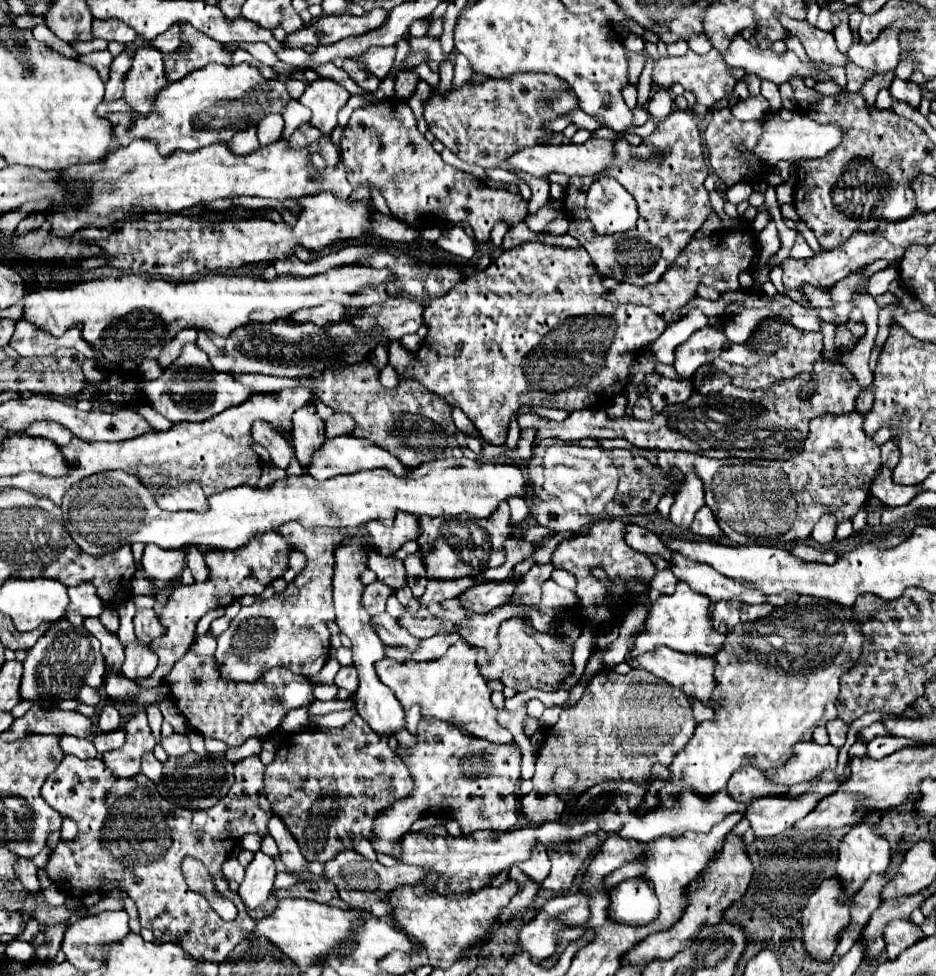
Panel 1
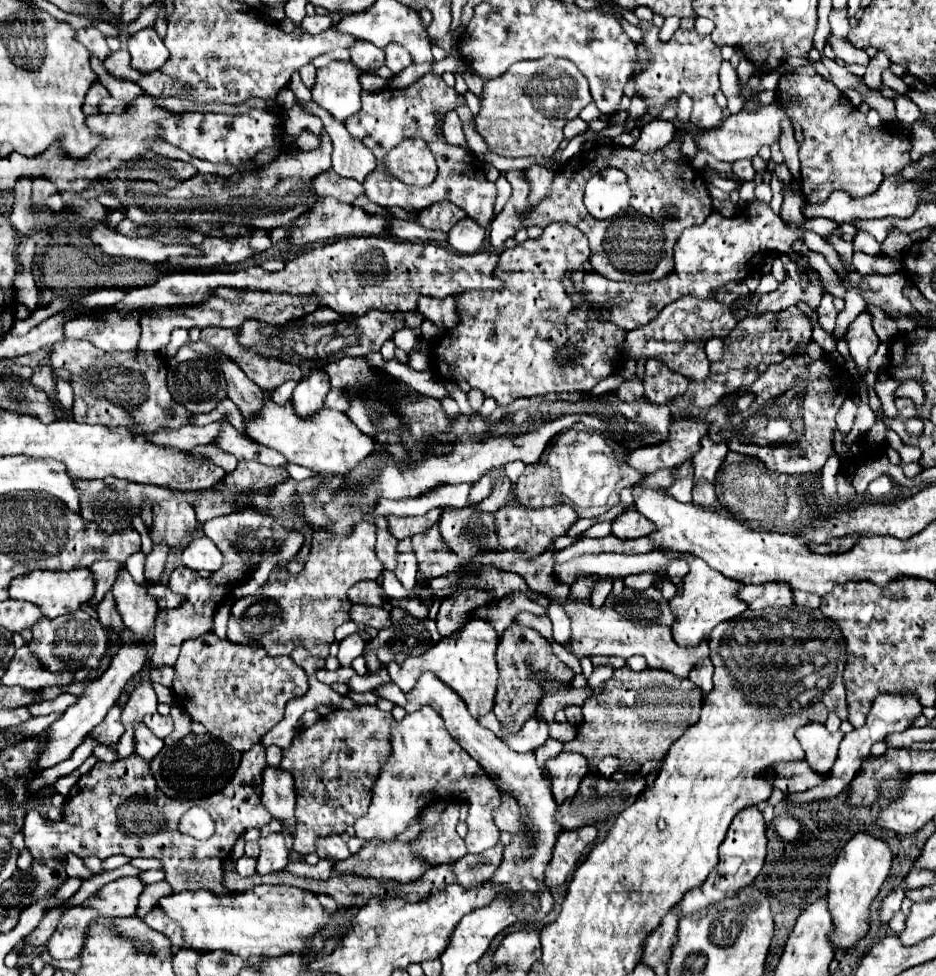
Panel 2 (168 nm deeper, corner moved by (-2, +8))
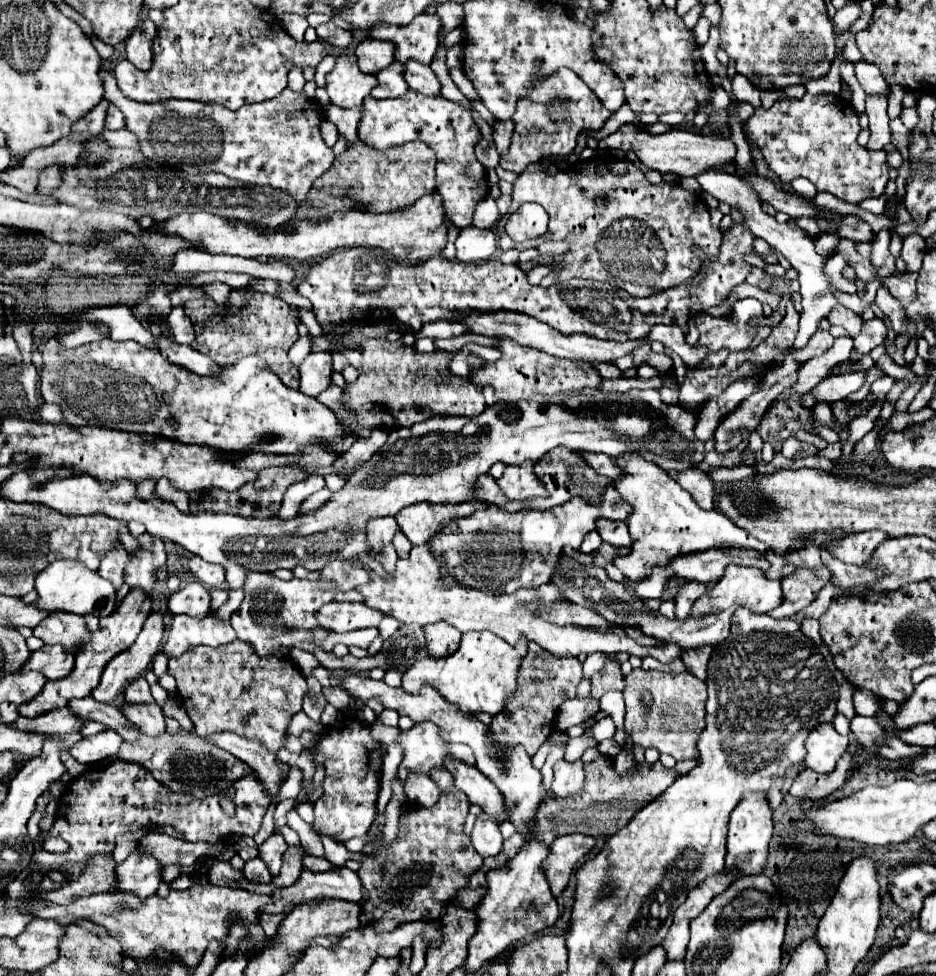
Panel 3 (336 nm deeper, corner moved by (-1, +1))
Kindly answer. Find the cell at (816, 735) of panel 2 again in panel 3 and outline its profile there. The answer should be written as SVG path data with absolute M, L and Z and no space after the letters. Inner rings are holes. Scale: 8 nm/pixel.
M820 723L806 739L806 765L818 773L830 773L848 749L848 737L840 735L832 723Z

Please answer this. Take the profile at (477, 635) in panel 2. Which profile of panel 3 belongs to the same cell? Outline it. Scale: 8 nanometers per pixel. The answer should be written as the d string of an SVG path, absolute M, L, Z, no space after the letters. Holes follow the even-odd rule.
M470 631L462 635L462 643L454 655L448 655L444 659L422 659L414 667L410 667L404 673L402 687L410 693L416 693L420 685L428 683L436 687L450 703L458 703L458 707L464 707L468 713L488 713L498 715L504 709L504 697L506 691L514 691L516 687L516 675L520 659L526 655L528 643L526 639L520 639L516 647L504 643L498 635L492 635L490 631Z

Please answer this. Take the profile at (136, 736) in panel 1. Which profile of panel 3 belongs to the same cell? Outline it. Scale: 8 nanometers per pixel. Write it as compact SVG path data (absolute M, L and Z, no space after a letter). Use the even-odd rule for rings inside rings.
M144 677L134 679L134 683L124 689L124 697L130 703L152 703L154 701L154 697L150 695L150 685Z

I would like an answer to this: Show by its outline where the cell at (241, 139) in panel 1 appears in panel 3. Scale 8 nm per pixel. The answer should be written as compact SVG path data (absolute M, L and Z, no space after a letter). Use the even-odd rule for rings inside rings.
M102 71L102 79L104 97L122 111L126 129L138 135L142 155L156 161L160 167L186 173L218 171L242 183L282 189L296 197L298 203L304 203L312 183L332 167L334 151L324 143L318 129L324 119L324 109L304 93L286 89L272 101L252 103L238 111L230 111L216 103L182 99L136 103L124 97L114 75Z

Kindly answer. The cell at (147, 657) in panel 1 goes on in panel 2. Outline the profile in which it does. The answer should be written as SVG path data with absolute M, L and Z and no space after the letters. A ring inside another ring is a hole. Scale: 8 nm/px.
M121 570L115 584L113 596L117 600L117 610L123 618L127 630L131 630L137 644L147 644L153 636L153 626L157 618L157 602L147 594L147 586L137 586L127 570Z

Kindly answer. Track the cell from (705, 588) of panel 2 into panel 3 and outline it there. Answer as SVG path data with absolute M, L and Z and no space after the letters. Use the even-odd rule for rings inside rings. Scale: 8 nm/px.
M728 565L724 577L716 583L714 589L708 589L708 595L700 597L694 607L692 613L694 617L702 617L706 615L710 609L718 609L724 611L732 605L742 605L754 613L768 613L772 609L776 609L782 603L782 587L780 581L776 579L768 579L764 575L764 571L756 569L756 567L738 567L738 565Z

